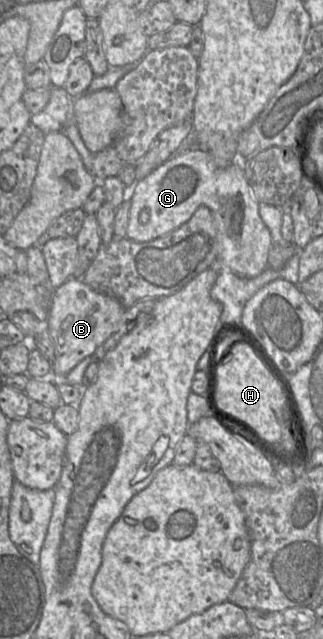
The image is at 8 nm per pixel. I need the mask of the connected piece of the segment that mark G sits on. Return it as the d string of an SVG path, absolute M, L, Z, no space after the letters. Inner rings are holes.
M197 147L180 150L129 189L132 189L132 199L126 232L128 239L144 243L162 237L189 221L200 206L206 206L212 213L217 231L218 259L215 267L227 267L242 278L257 277L268 267L273 241L240 163L221 169L206 151ZM143 209L150 212L147 223L140 221Z

